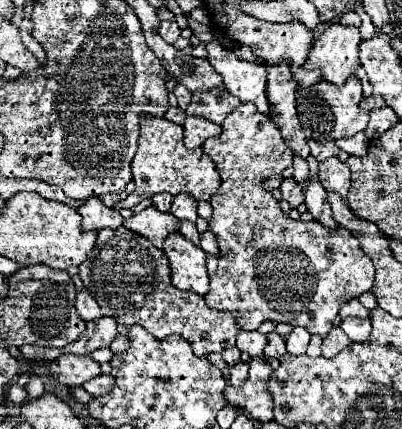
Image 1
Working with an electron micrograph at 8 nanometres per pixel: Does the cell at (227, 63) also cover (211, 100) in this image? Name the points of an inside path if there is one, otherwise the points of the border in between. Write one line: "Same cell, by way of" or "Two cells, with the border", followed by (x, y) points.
Two cells, with the border (224, 89), (227, 89), (233, 96), (236, 96), (236, 99), (239, 99), (242, 103)

